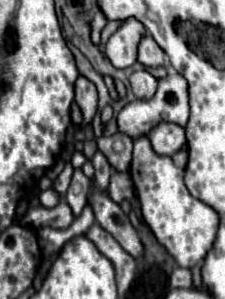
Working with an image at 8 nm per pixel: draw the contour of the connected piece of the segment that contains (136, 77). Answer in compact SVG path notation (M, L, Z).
M134 71L129 78L130 88L138 99L152 99L158 81L148 71Z

